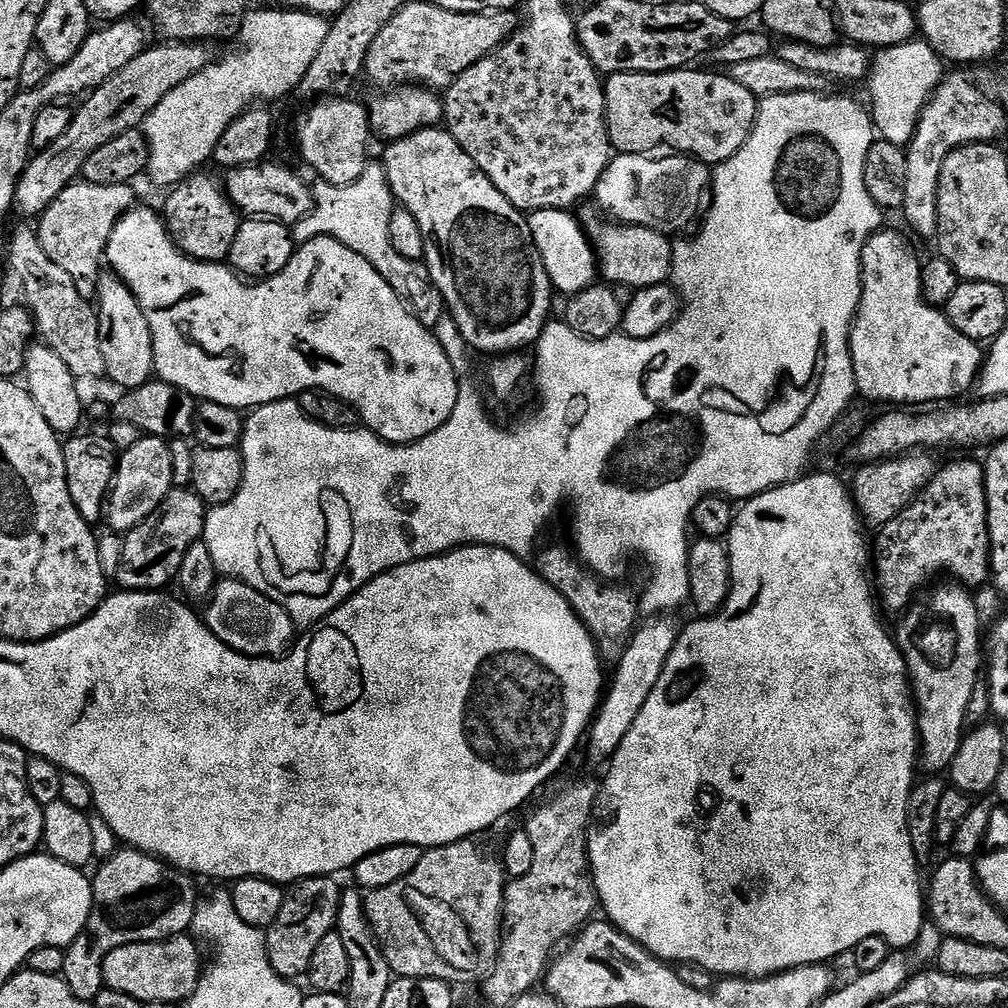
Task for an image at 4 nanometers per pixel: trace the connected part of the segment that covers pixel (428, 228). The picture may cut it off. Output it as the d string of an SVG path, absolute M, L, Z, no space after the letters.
M443 127L421 128L414 134L391 141L385 148L388 149L384 152L382 167L395 203L401 208L407 208L410 214L414 214L414 222L418 222L418 230L422 230L422 238L424 239L423 263L428 265L428 273L432 283L442 294L447 315L451 316L452 321L458 326L465 344L468 345L469 349L475 351L477 348L480 352L496 352L492 354L516 354L524 350L520 348L526 347L527 344L528 347L535 345L545 324L549 323L551 316L548 315L552 312L554 289L546 274L546 266L542 266L542 258L534 246L534 238L530 234L530 226L528 225L528 216L520 209L515 208L504 197L502 190L498 190L498 186L494 186L494 182L490 182L490 178L486 178L486 174L482 174L482 170L476 167L474 158L470 158L470 154L466 154L466 150L462 150L462 146L458 146L456 139Z

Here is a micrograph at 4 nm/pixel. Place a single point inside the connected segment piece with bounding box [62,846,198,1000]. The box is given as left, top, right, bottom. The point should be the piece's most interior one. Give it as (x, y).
(136, 898)

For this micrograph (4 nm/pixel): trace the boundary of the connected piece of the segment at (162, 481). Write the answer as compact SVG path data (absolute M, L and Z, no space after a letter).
M141 435L140 440L119 457L106 505L106 524L112 527L109 529L113 533L127 534L137 528L164 503L166 494L172 491L172 455L168 445L169 441L163 436Z

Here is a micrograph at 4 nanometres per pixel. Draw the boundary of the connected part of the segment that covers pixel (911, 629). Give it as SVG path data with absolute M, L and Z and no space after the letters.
M959 582L947 583L937 583L932 586L937 586L937 588L929 587L903 613L902 619L904 621L897 628L894 628L894 639L908 667L908 678L912 685L912 698L916 705L916 728L920 732L918 764L923 771L925 768L925 773L928 774L944 774L951 769L954 754L958 754L958 746L962 746L964 741L966 706L970 706L974 686L982 679L980 608L976 605L975 598L972 597L975 595L963 584Z

